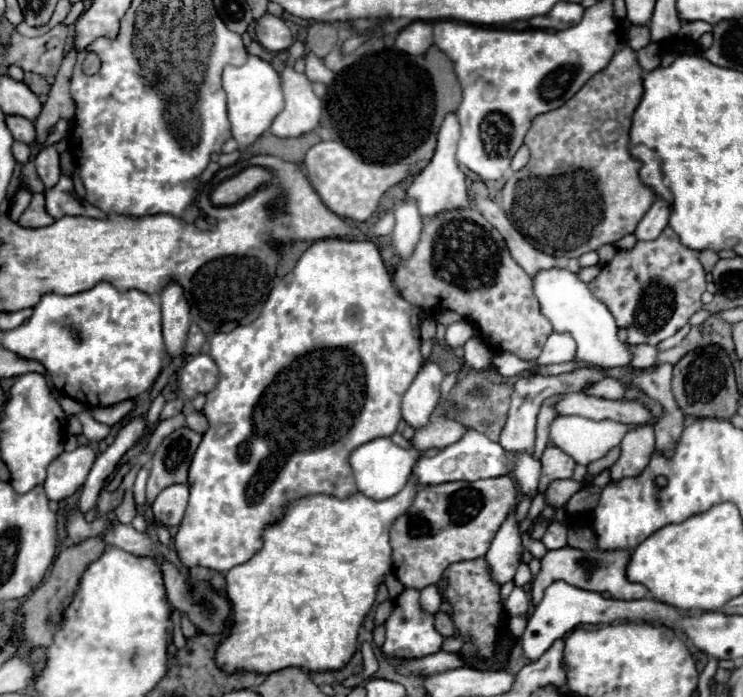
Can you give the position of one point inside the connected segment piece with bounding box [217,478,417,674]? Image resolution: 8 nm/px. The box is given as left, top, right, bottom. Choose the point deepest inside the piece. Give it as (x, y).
(300, 600)

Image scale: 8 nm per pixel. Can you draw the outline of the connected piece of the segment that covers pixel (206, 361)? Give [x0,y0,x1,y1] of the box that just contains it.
[179,354,219,400]

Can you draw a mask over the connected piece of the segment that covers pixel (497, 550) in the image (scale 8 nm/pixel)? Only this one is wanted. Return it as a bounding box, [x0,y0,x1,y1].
[487,510,521,584]

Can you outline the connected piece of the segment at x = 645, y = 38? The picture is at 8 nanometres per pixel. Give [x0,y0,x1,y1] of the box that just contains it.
[627,26,653,50]

